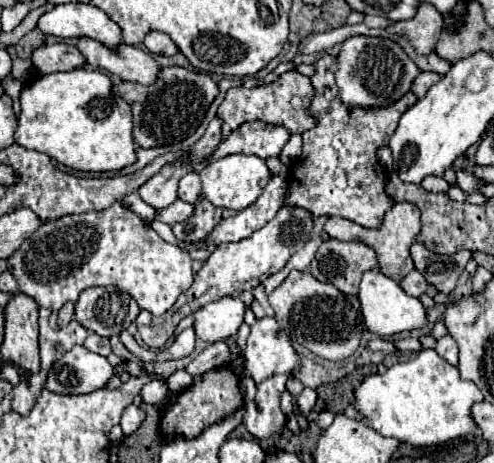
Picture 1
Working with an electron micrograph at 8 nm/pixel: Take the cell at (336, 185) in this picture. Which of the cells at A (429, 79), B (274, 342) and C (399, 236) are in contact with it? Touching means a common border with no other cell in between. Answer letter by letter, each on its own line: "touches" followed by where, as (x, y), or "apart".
A: touches (414, 94)
B: apart
C: touches (363, 225)

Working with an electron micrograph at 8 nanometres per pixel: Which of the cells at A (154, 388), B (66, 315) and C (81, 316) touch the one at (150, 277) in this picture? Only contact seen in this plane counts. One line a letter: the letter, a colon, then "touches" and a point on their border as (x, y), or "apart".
A: apart
B: touches (65, 303)
C: touches (111, 285)

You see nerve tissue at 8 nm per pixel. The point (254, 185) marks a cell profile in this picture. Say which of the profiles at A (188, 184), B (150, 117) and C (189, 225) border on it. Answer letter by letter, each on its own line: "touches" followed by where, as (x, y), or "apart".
A: touches (201, 184)
B: apart
C: touches (211, 203)

